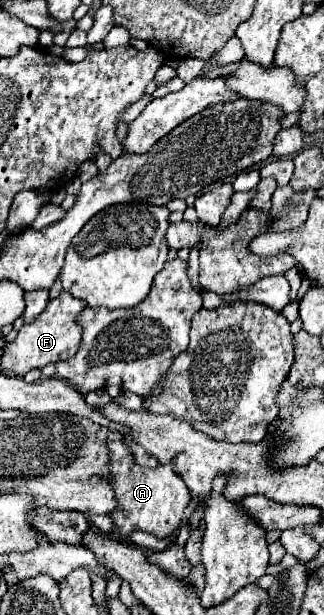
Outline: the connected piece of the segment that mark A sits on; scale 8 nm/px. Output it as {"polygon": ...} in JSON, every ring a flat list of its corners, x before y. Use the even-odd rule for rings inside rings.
{"polygon":[[109,431,107,448,110,455,109,479,112,481,114,493,118,497,118,507,110,513,110,517,116,525,114,533,118,533,122,539,128,539,128,533,136,531,136,529,154,533,160,539,172,535,182,521,184,509,192,501,192,495,190,495,186,483,182,481,182,477,178,473,174,473,172,463,160,465,156,469,142,469,140,465,136,465,123,441,123,435,116,431]]}

